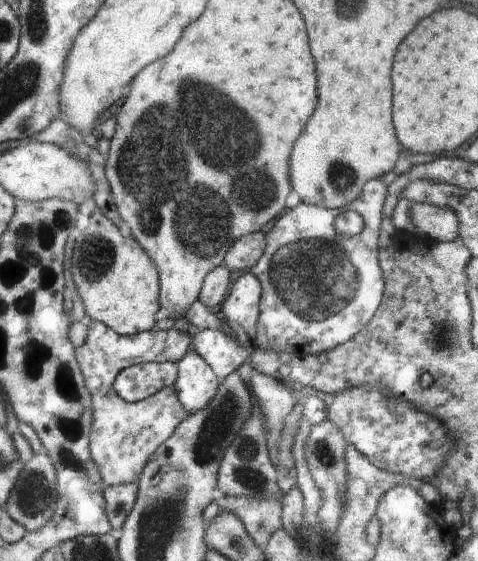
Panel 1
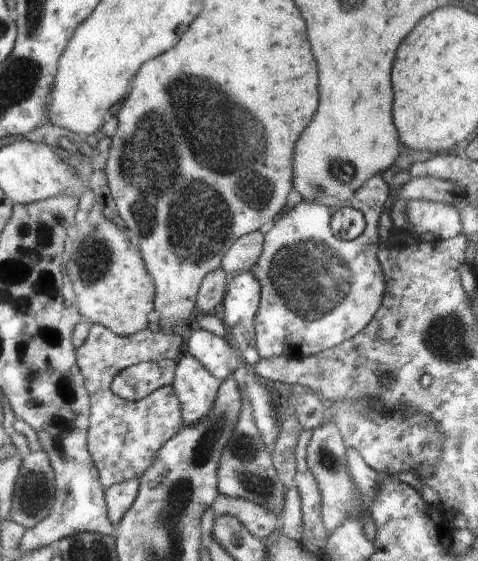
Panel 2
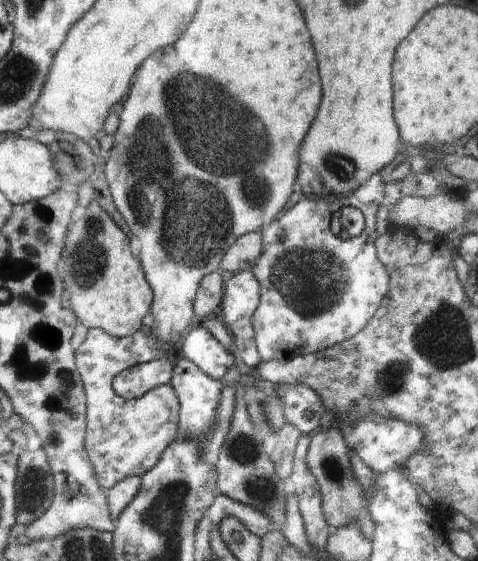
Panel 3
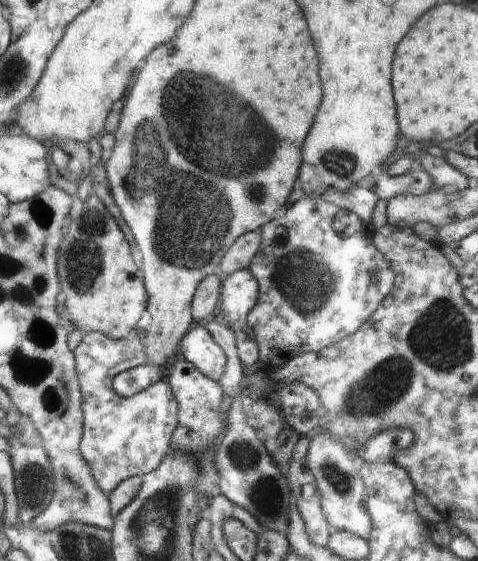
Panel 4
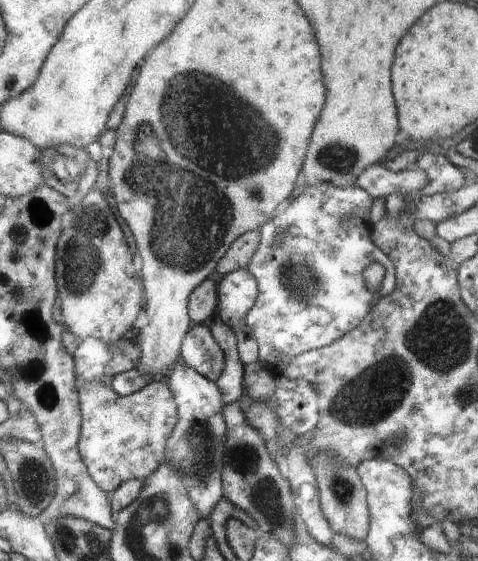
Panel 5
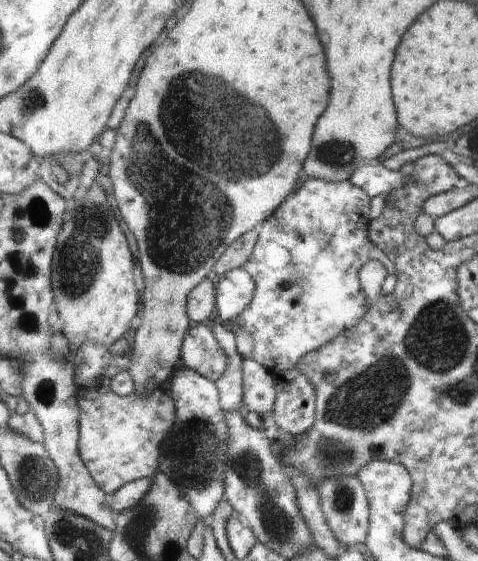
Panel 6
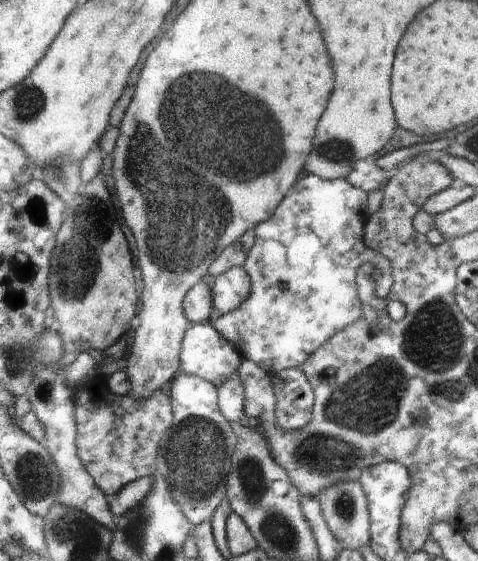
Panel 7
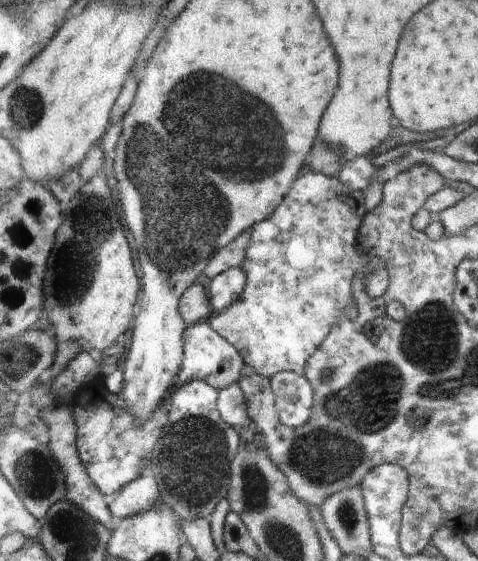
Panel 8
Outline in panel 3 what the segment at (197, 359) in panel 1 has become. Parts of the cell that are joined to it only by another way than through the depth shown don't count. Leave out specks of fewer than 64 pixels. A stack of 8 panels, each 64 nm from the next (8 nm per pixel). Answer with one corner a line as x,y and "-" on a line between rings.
176,356
171,380
168,383
179,401
179,424
175,438
193,440
202,437
215,424
216,412
220,405
223,383
208,377
200,368
182,356

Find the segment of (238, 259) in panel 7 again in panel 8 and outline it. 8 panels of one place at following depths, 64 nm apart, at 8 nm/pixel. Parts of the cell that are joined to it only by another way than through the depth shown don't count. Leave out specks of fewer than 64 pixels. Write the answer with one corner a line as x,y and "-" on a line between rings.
250,231
242,232
230,244
226,244
219,251
216,251
212,260
206,264
200,279
209,281
228,268
241,267
250,244
250,233

